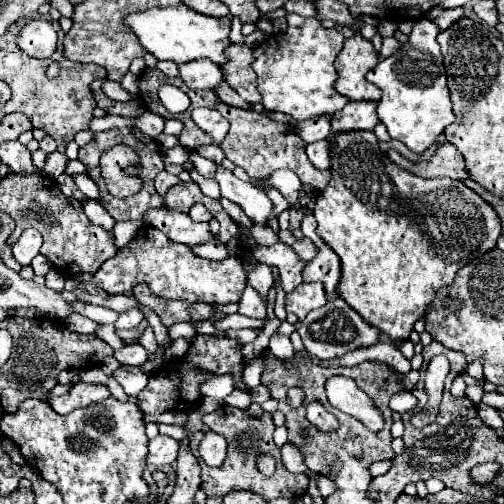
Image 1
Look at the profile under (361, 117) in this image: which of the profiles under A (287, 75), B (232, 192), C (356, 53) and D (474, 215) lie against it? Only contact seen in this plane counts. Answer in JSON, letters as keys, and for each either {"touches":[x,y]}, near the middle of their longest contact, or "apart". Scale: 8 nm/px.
{"A":{"touches":[342,108]},"B":"apart","C":{"touches":[363,100]},"D":{"touches":[351,131]}}

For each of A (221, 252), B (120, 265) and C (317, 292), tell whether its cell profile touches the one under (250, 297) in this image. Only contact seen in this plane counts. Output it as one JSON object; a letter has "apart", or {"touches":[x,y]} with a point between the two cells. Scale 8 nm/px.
{"A":"apart","B":{"touches":[242,294]},"C":"apart"}

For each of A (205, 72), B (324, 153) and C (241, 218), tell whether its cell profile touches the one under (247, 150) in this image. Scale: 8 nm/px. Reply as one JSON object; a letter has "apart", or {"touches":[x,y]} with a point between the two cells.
{"A":{"touches":[191,87]},"B":{"touches":[312,162]},"C":"apart"}

